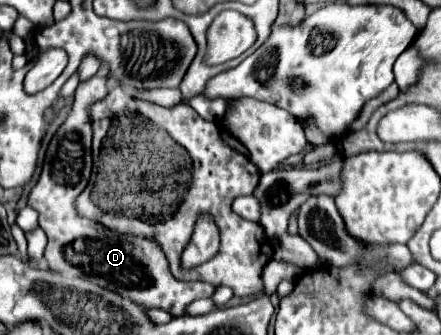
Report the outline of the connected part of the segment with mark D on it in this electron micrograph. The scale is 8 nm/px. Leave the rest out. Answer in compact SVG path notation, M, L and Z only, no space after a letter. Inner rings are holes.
M96 74L90 80L80 82L76 90L78 92L72 102L72 110L68 112L66 122L58 128L58 132L50 140L40 178L28 194L28 206L40 214L38 224L48 236L44 258L48 260L48 266L54 272L86 278L102 288L110 288L112 292L128 296L130 300L146 308L162 308L170 314L184 314L184 308L192 300L210 298L214 286L206 282L176 280L170 274L166 256L162 256L158 244L146 238L118 236L116 232L110 232L102 224L86 220L74 212L72 202L86 188L92 172L92 154L90 154L92 128L86 112L86 104L106 96L106 78ZM78 240L88 240L88 246L82 242L78 244Z

